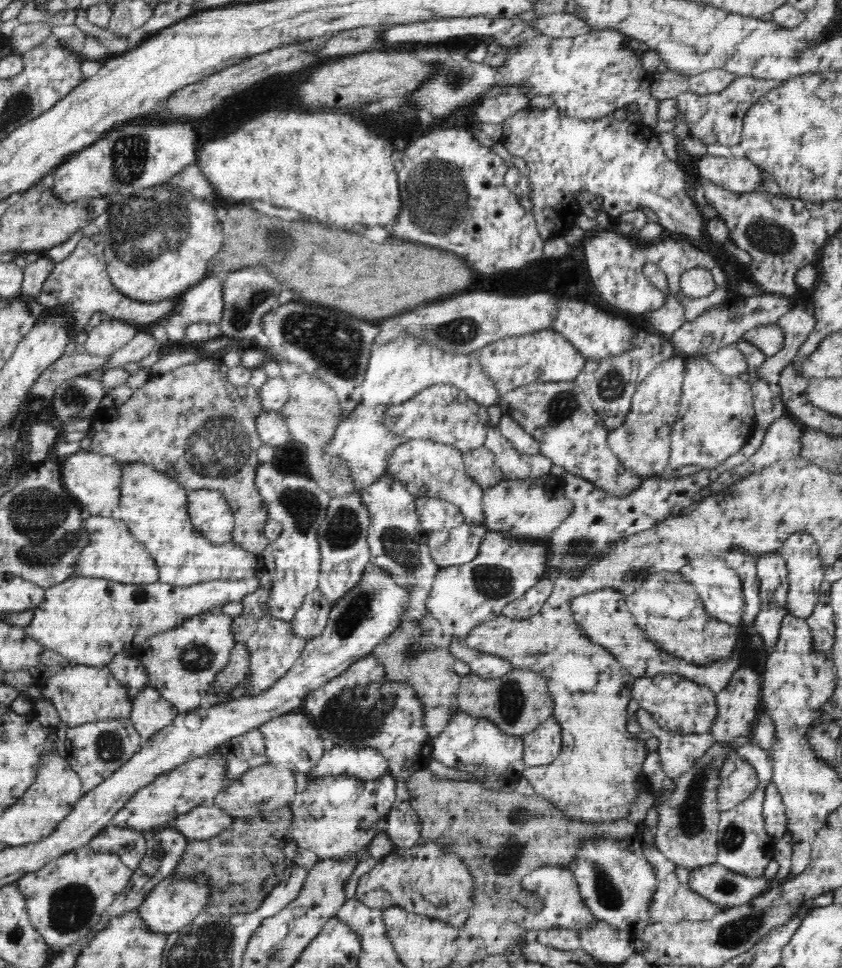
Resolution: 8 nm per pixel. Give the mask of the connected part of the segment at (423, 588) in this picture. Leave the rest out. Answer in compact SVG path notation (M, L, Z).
M387 475L362 489L361 498L370 511L367 538L371 553L370 564L386 569L398 585L410 589L408 609L416 617L422 618L427 615L425 602L439 568L431 558L428 532L419 523L419 516L415 509L416 498L400 481Z

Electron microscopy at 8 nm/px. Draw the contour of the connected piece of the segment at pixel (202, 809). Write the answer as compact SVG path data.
M215 804L198 805L186 814L180 814L176 820L168 822L164 828L176 829L184 833L186 842L206 840L216 836L220 831L230 828L235 817L230 816Z

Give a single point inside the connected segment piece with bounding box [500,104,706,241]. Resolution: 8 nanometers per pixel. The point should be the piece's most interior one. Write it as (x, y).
(625, 163)

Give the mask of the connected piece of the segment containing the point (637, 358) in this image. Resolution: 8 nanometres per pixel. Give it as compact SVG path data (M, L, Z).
M638 330L633 336L633 347L629 351L614 356L610 355L602 360L588 359L574 381L582 388L584 396L600 416L604 427L614 430L626 421L626 416L631 412L632 396L639 384L658 363L676 355L675 346L669 338Z

